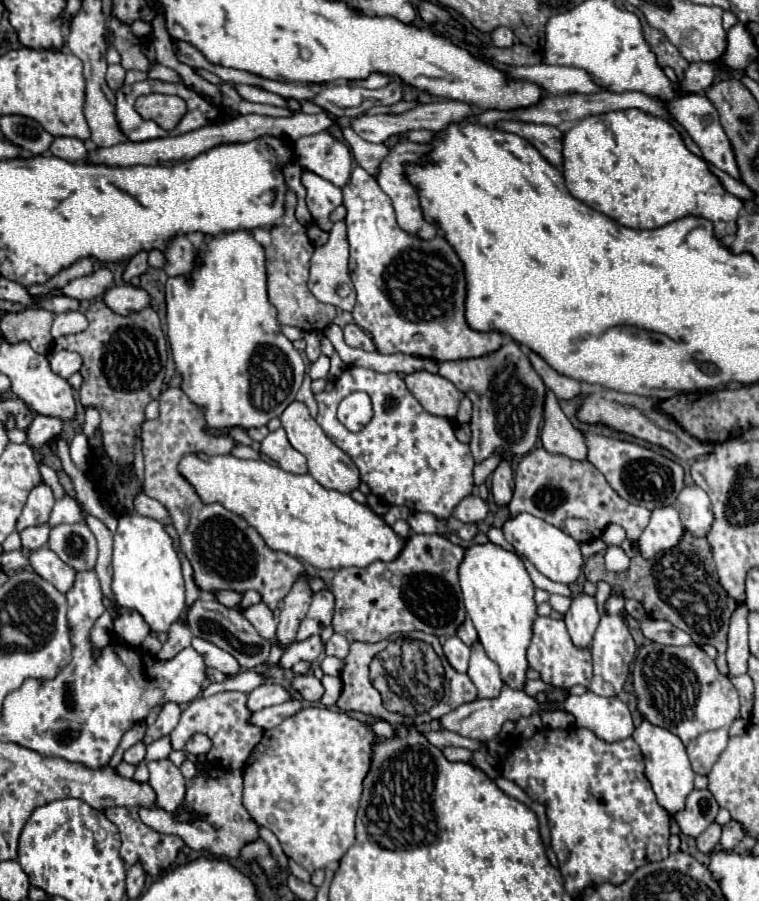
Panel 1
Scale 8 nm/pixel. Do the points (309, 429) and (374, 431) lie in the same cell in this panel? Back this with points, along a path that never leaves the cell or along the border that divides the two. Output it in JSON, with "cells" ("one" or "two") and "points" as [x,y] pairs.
{"cells":"two","points":[[316,418],[317,424],[321,426],[327,438],[351,457],[355,466],[359,469],[362,481]]}

